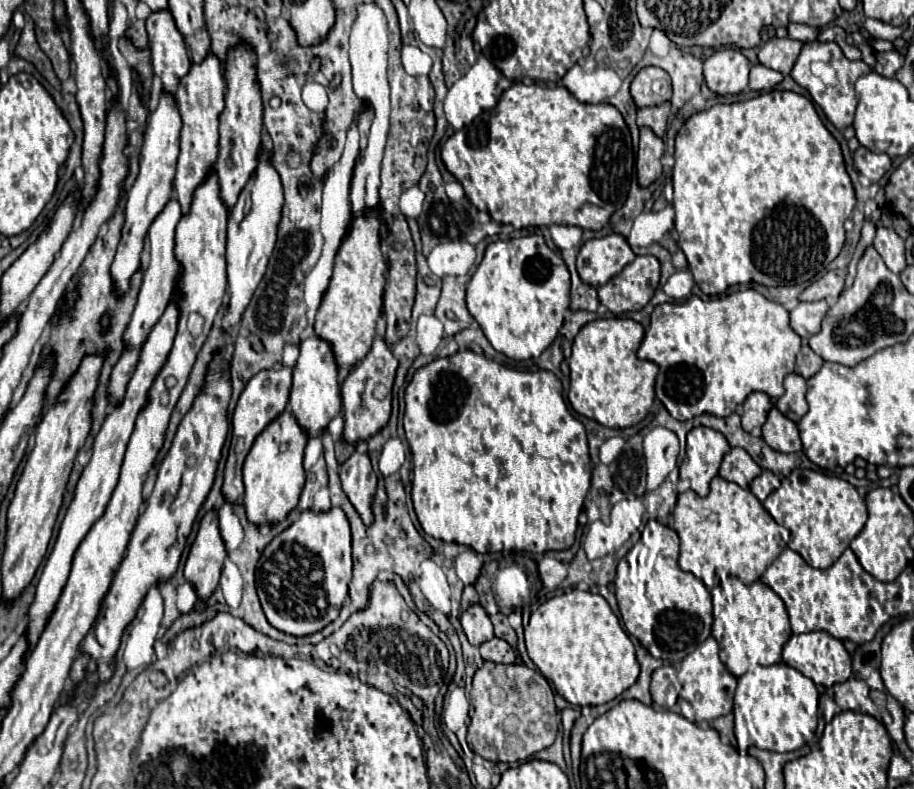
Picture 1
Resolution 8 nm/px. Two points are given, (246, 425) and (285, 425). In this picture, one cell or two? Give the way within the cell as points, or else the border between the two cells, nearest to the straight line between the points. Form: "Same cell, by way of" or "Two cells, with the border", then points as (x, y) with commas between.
Two cells, with the border (240, 502), (245, 491), (243, 482), (244, 461), (256, 437), (288, 407)

